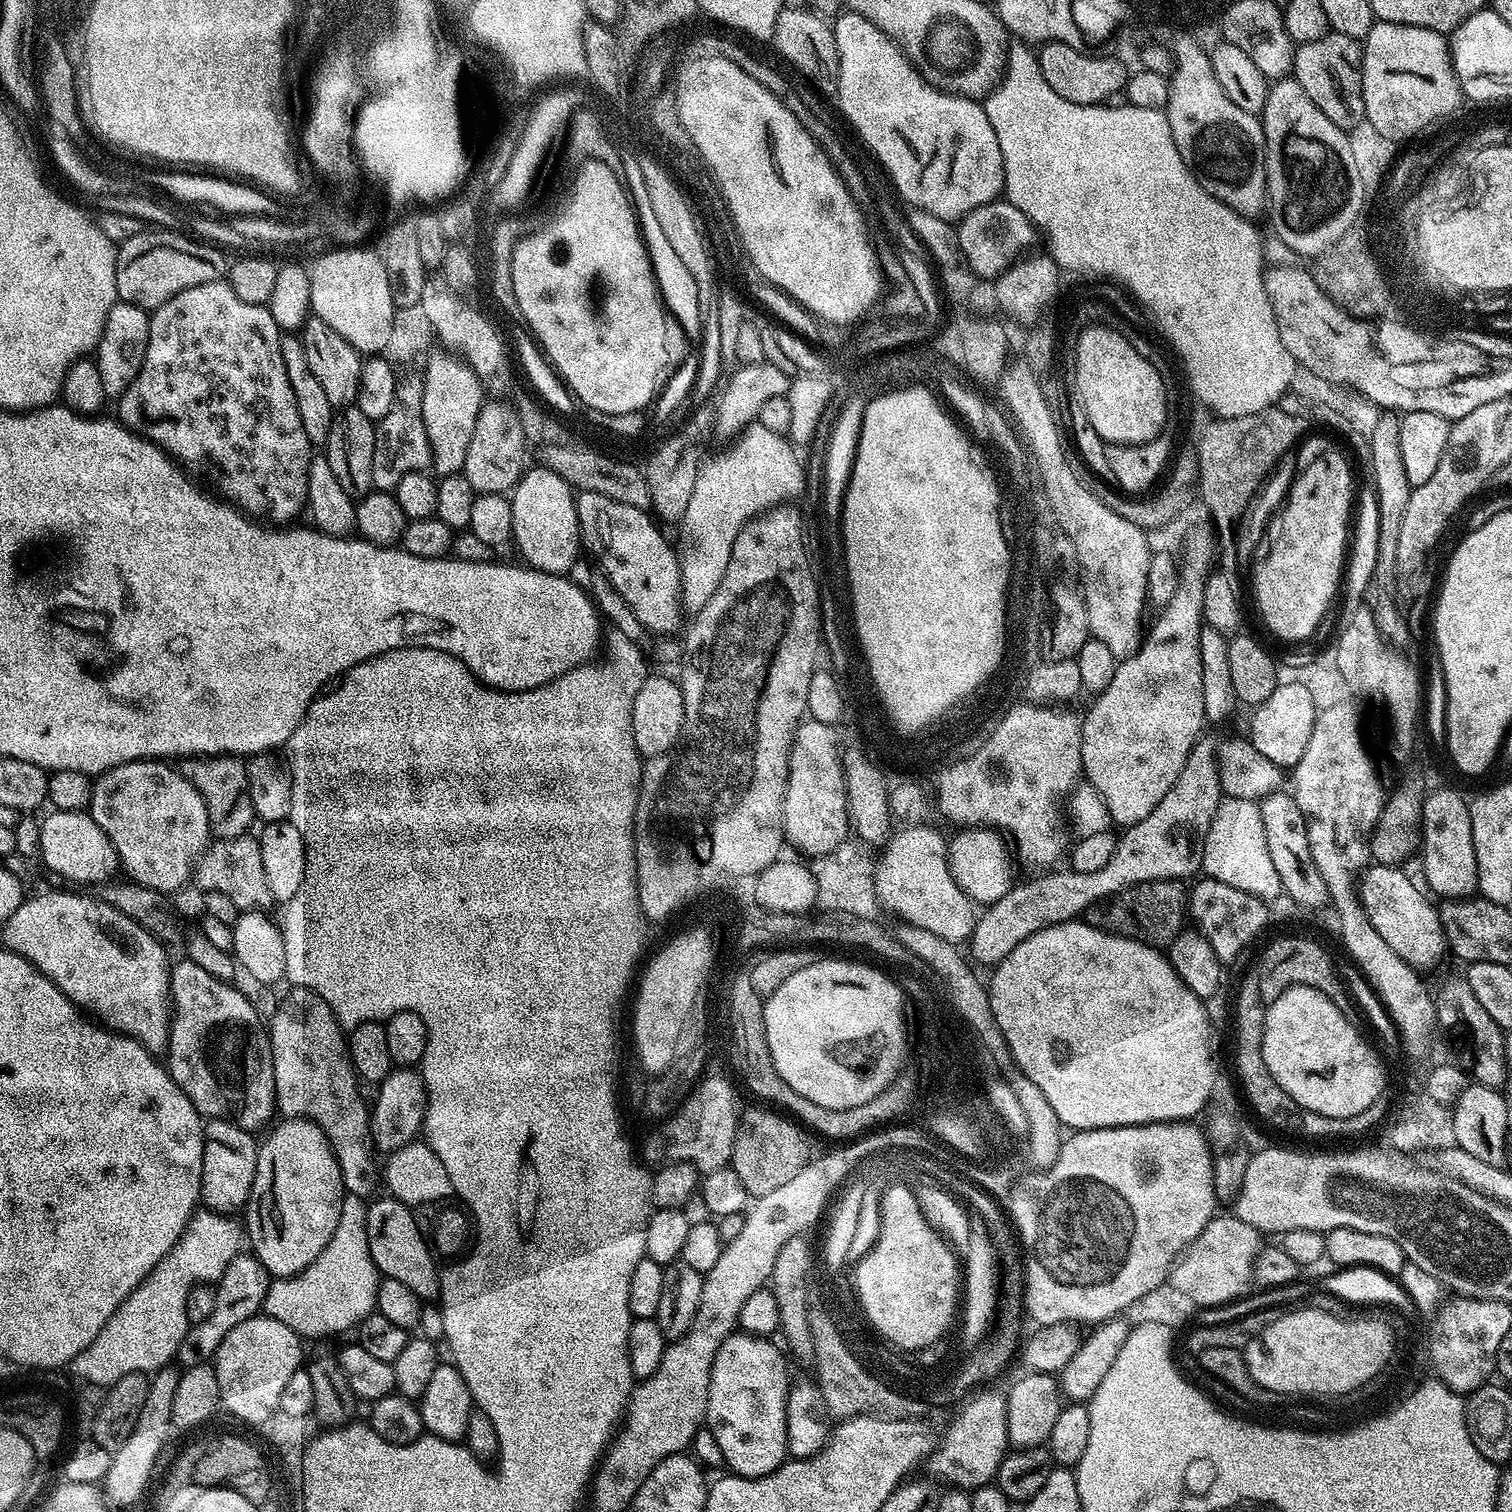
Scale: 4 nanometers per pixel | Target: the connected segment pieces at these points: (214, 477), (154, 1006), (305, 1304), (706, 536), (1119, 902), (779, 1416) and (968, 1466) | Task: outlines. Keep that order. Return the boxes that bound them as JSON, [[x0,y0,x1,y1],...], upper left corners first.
[[119,279,314,526],[2,892,172,1054],[263,1195,378,1340],[678,422,804,614],[1083,880,1186,949],[706,1330,790,1476],[926,1390,1010,1490]]

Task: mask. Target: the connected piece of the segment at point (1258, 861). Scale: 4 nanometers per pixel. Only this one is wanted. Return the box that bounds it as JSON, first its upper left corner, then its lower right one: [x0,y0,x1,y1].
[1202,796,1281,902]

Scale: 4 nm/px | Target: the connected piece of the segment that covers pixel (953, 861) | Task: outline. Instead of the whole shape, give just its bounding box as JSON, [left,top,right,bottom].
[946,826,1014,906]

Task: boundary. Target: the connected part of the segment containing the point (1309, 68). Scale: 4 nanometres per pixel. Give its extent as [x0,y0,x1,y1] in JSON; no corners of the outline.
[1291,31,1365,130]

